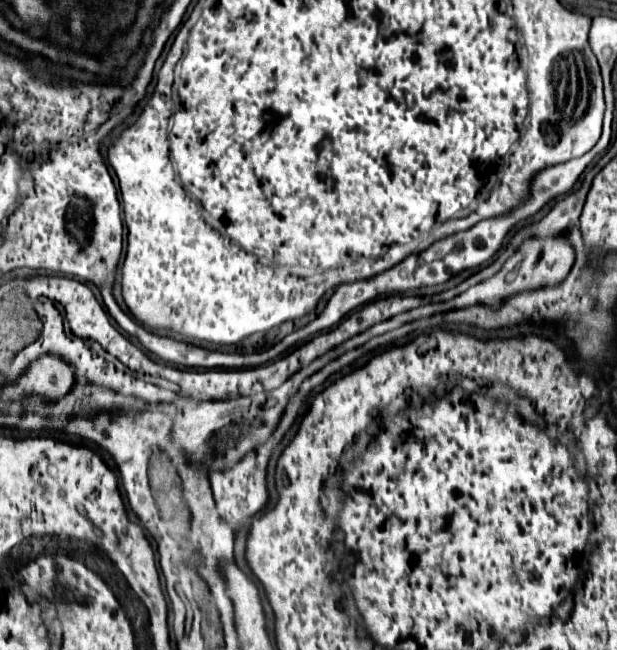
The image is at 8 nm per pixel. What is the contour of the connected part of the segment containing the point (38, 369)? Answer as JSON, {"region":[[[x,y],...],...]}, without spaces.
{"region":[[[43,354],[11,384],[3,386],[5,400],[17,400],[25,394],[41,394],[49,400],[59,400],[73,384],[73,370],[61,358]]]}

